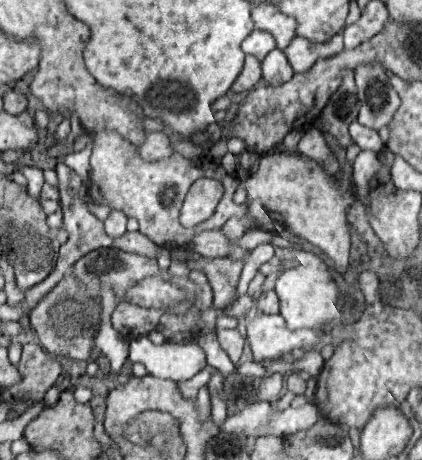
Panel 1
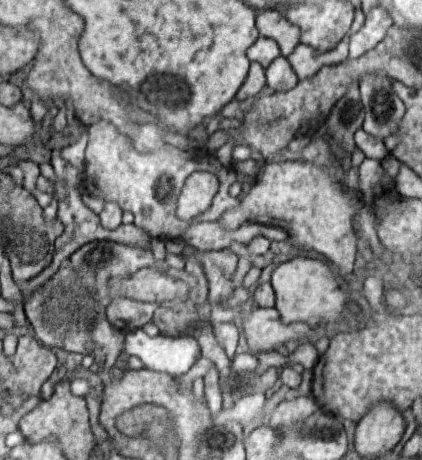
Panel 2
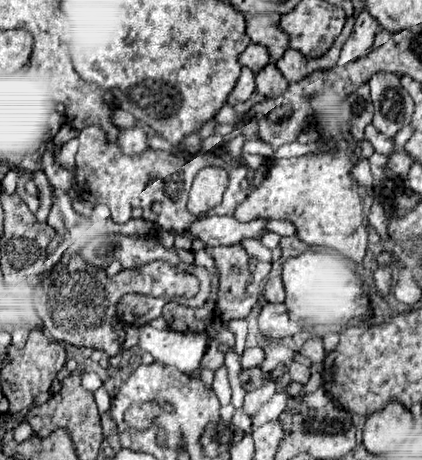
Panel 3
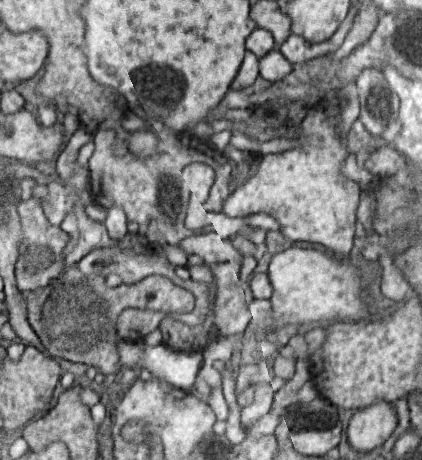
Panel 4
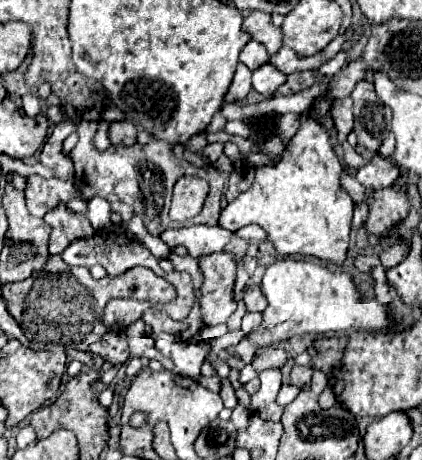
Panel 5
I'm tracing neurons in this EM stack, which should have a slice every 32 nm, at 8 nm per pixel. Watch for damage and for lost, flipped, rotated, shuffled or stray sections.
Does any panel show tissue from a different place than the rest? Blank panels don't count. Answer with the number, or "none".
none

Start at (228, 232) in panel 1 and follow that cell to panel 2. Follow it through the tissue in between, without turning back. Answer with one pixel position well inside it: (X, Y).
(306, 199)

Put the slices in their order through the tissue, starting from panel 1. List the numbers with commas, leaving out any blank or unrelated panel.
1, 2, 3, 4, 5

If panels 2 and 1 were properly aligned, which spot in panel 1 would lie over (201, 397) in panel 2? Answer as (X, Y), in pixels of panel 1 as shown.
(206, 404)

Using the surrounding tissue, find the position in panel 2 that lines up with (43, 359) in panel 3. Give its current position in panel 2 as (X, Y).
(34, 365)

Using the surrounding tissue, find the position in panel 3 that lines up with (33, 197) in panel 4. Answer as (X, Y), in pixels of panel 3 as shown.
(19, 193)

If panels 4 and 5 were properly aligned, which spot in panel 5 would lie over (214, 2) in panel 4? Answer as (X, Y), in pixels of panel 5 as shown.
(207, 14)

